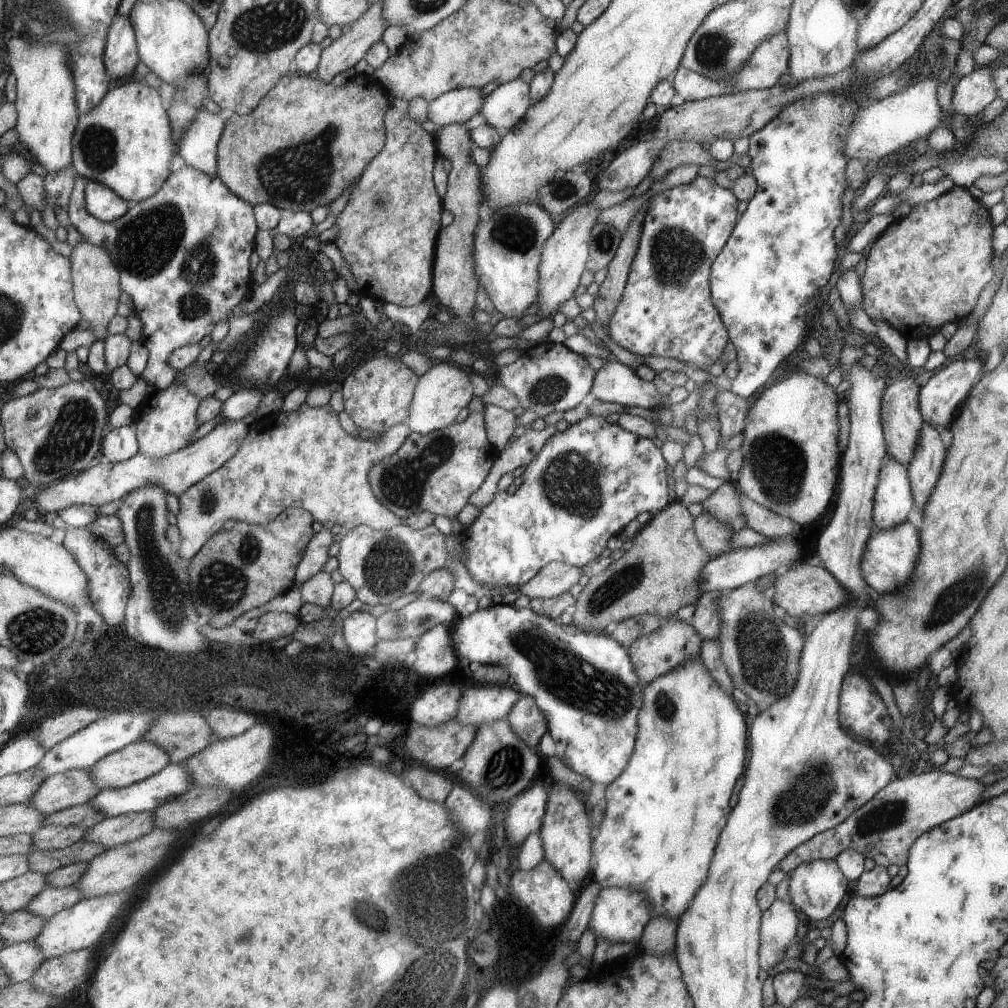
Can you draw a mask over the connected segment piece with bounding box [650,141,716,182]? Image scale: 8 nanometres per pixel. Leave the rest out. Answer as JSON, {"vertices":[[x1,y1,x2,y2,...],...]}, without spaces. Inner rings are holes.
{"vertices":[[668,141,663,146,658,160,652,165,650,175,654,182,664,180,676,167,695,164,701,167,716,166,716,159,701,144,693,142]]}

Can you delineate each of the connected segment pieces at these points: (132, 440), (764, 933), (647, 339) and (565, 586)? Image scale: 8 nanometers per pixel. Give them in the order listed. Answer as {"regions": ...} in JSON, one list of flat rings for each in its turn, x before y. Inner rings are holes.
{"regions":[[[132,426,120,427,106,435,103,455,110,463,128,460,139,452,139,442]],[[776,899,765,910,761,926,761,967,766,976,767,972,785,960,789,943,797,936,798,926,800,918,788,900]],[[702,176,652,196,642,219,639,247,630,265,621,301,609,320,609,338,639,357,652,354,712,369,728,342,728,331,711,299,711,264,740,220,738,199,731,189]],[[553,562,543,567,536,577,525,582,519,590,531,599,549,599,572,588,582,574,581,567]]]}

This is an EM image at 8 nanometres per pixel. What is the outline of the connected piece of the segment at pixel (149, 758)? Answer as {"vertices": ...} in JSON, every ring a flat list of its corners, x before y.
{"vertices":[[138,739,101,758,90,768,89,775,100,791,121,789,152,777,169,763,169,756,162,747]]}

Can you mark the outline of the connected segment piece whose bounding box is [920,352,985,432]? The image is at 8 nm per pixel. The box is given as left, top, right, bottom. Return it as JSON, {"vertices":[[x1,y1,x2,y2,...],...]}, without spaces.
{"vertices":[[982,352,978,356,980,358,958,357,958,361,950,362,949,366,942,368,940,372,936,372,928,380,928,383,922,387,921,411,928,425,932,425,941,432,948,429,952,424,961,404,968,398,970,390,980,378,978,374,982,374,982,360,985,356]]}

